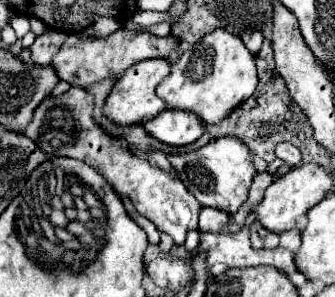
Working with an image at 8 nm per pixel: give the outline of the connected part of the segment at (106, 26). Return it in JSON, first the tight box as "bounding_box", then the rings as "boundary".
{"bounding_box":[91,17,121,37],"boundary":[[[97,17],[97,21],[91,27],[95,31],[95,37],[105,37],[111,35],[111,31],[117,31],[121,27],[121,21],[113,17]]]}

